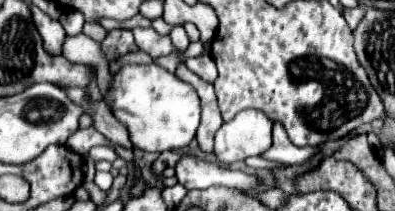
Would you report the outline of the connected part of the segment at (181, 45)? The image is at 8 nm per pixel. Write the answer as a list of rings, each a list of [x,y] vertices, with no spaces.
[[[175,27],[171,31],[171,41],[173,41],[173,45],[175,45],[177,51],[185,51],[189,47],[189,37],[187,37],[187,33],[185,33],[183,27]]]

